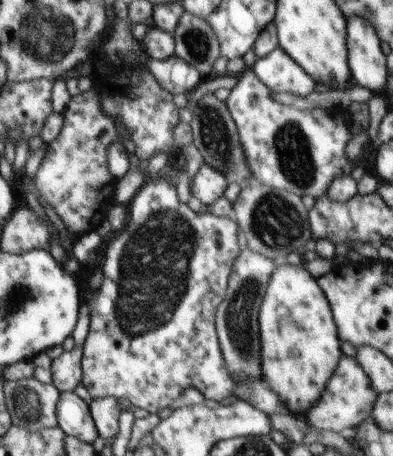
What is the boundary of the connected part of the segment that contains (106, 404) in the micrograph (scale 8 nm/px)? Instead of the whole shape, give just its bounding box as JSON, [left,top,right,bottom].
[89,396,120,439]

